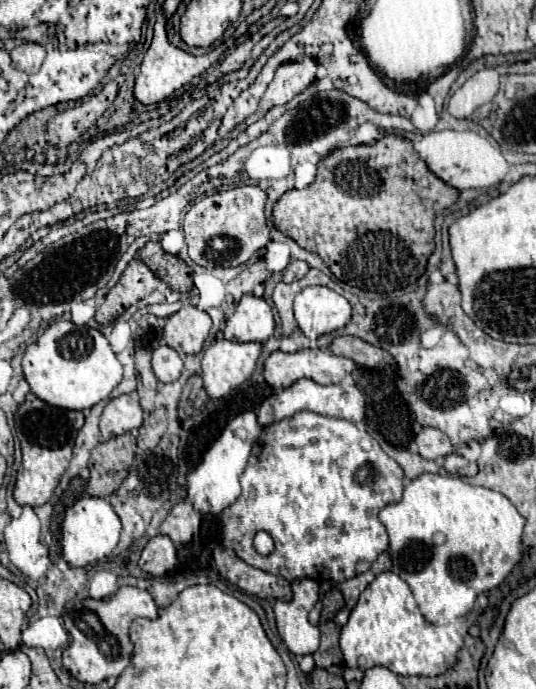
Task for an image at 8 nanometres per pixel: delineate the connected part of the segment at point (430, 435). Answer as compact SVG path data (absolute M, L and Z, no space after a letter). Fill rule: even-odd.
M422 427L422 431L416 435L416 445L418 445L418 453L424 459L438 459L444 455L452 453L452 443L450 439L434 427Z

